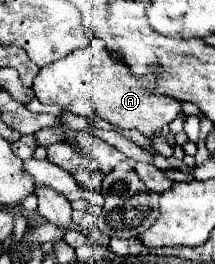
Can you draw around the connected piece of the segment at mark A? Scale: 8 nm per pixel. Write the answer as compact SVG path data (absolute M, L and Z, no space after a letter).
M93 38L85 50L75 50L43 68L33 82L33 92L43 104L57 104L77 116L99 116L117 128L135 128L145 136L185 116L181 102L155 92L155 78L135 78L133 72L107 50L105 42Z

